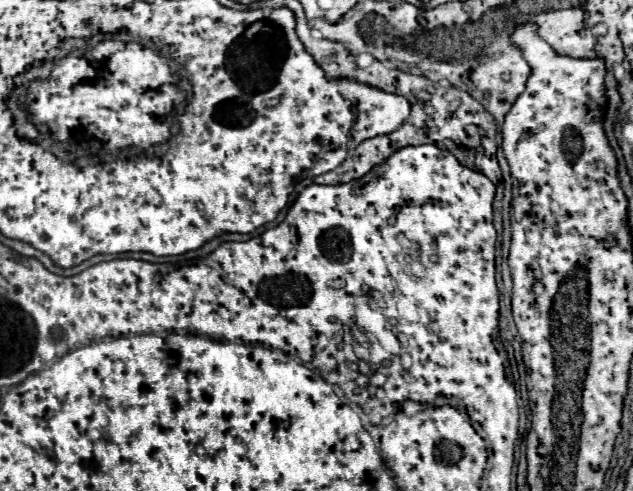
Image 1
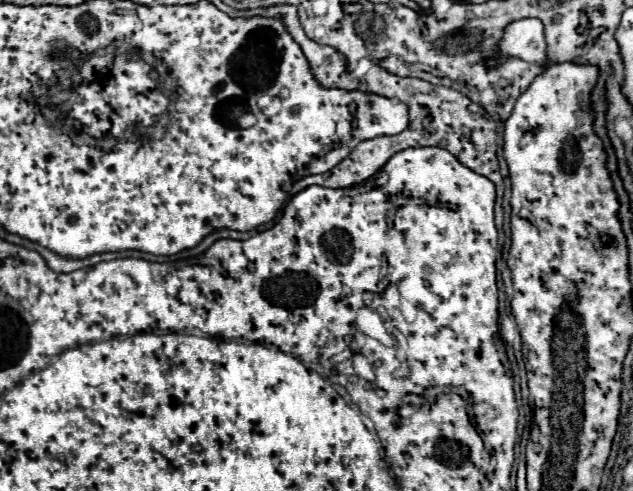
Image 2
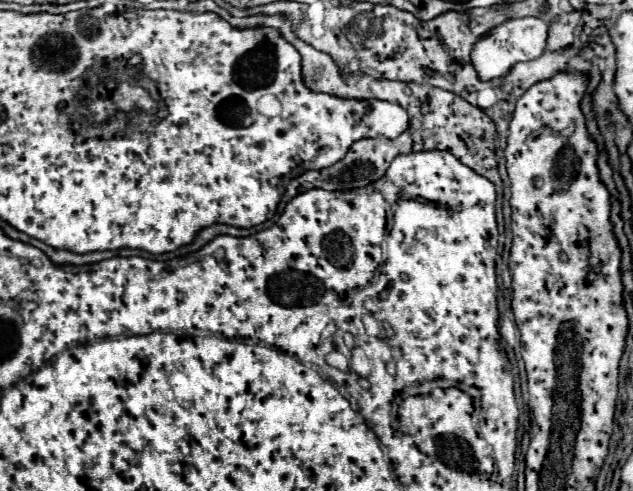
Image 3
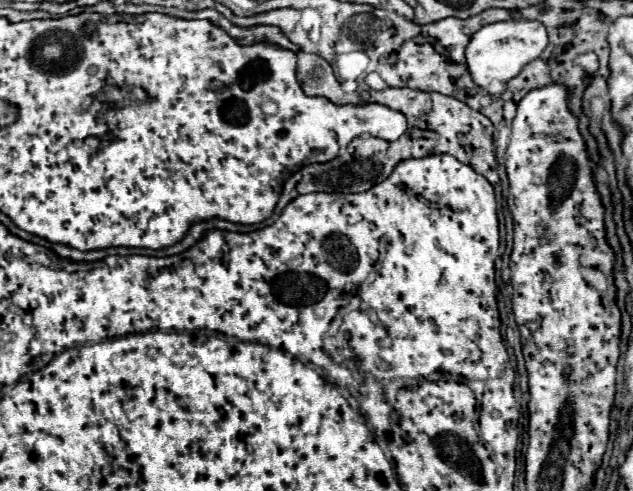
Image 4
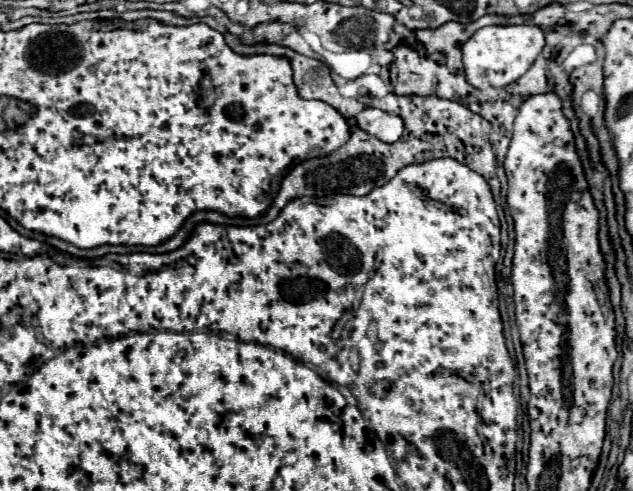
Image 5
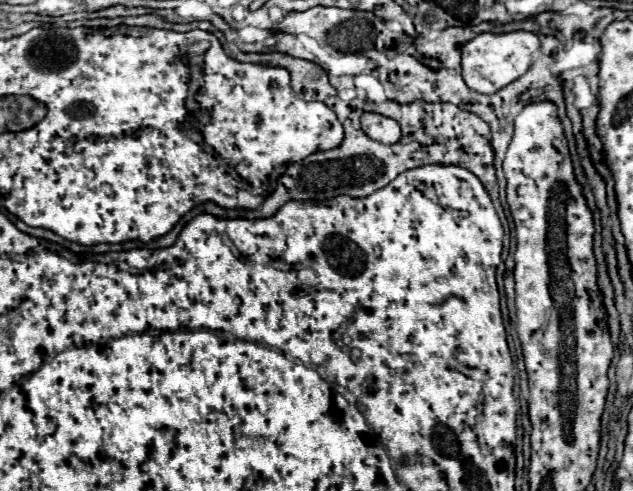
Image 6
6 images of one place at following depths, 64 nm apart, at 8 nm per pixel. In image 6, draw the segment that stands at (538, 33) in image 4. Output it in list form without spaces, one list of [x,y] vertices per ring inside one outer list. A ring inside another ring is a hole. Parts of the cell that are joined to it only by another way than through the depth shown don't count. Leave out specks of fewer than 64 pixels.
[[[526,30],[516,32],[482,32],[462,46],[462,76],[470,89],[493,94],[513,81],[513,77],[525,74],[532,63],[533,50],[540,48],[540,36]]]

